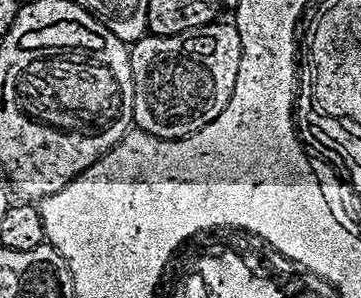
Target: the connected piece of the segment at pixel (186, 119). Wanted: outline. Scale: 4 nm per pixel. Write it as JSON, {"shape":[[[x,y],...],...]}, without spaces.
{"shape":[[[215,22],[179,36],[151,36],[133,41],[130,65],[134,75],[134,124],[165,140],[191,136],[228,106],[240,70],[242,47],[233,23]]]}

